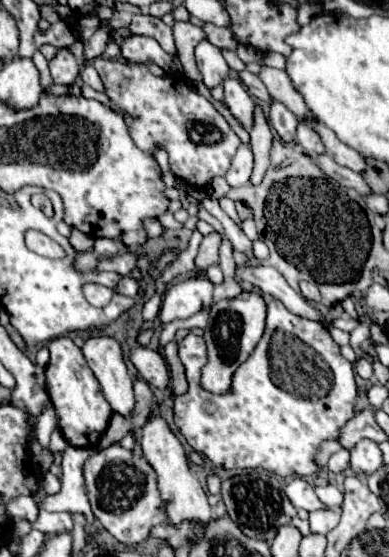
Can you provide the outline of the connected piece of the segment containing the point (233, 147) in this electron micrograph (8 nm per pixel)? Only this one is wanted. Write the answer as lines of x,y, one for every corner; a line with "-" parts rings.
99,57
93,61
93,67
103,81
111,109
125,117
129,133
139,149
153,157
157,147
163,147
169,155
171,173
193,189
207,189
213,175
225,175
241,141
215,107
189,87
187,79
175,75
155,77
147,67
99,61

